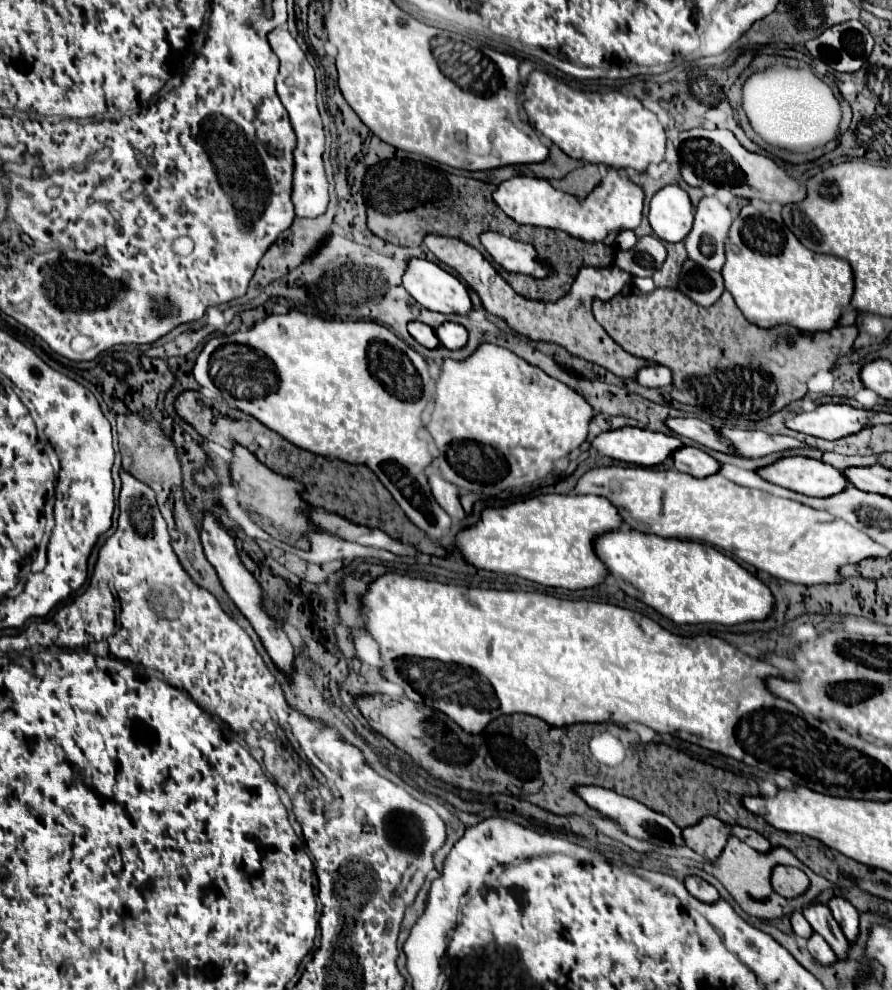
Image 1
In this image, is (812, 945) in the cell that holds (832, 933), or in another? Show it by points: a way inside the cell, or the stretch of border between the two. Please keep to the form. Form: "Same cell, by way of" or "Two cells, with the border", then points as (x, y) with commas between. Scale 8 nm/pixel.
Two cells, with the border (814, 933), (820, 934), (825, 939), (825, 942), (829, 944), (831, 950), (833, 950), (833, 952), (835, 953), (835, 956), (837, 956), (838, 961)

